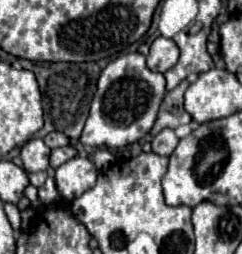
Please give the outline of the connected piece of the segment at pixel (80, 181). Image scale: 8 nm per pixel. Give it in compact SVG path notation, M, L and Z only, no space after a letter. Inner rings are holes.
M76 155L56 169L56 185L66 201L74 201L84 191L88 191L92 183L96 183L96 175L98 171L94 163L88 157Z

